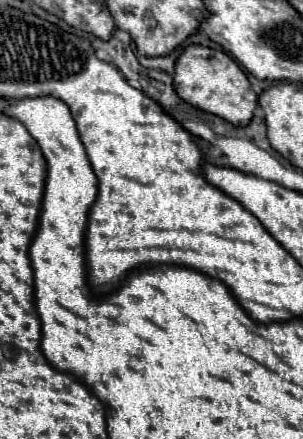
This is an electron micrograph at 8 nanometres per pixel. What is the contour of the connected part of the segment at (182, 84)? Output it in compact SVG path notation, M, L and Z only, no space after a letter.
M197 44L187 46L179 54L173 74L173 88L179 94L179 98L183 98L187 104L201 108L203 112L211 112L235 126L249 124L259 100L259 96L251 90L245 72L235 64L235 60L229 54Z

